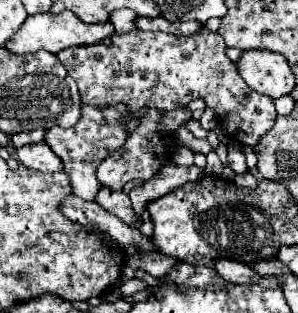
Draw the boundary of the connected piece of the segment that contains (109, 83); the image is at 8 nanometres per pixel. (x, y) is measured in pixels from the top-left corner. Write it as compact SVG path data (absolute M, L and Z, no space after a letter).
M206 26L196 36L142 30L124 36L112 34L98 44L66 48L56 56L76 80L80 100L86 106L108 108L110 104L126 104L132 114L138 114L146 106L176 110L176 106L202 98L206 108L216 112L224 136L250 148L260 144L260 138L274 126L278 116L274 100L250 90L242 76L238 76L238 66L226 56L222 36L210 34Z

